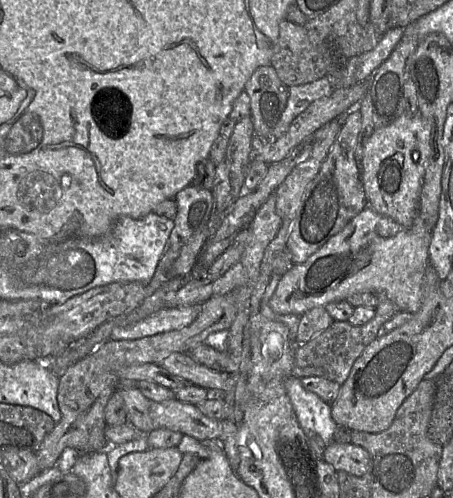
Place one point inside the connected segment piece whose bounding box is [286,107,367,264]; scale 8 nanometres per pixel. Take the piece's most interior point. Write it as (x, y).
(335, 196)

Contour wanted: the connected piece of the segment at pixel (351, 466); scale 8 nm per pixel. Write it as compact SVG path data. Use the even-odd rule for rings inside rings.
M332 442L326 447L323 460L336 471L345 471L354 476L363 476L372 468L369 452L352 443Z

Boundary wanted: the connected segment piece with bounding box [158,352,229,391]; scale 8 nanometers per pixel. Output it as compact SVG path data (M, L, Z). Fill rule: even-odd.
M174 352L158 363L171 375L207 390L224 391L228 373L214 371L197 363L188 353Z

